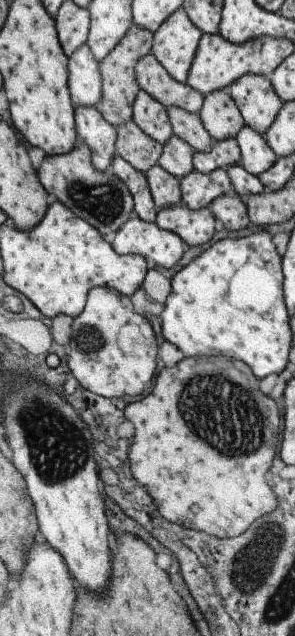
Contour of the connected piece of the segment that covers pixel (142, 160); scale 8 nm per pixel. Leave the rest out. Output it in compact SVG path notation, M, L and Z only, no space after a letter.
M133 121L118 126L115 144L116 154L132 164L136 170L146 173L157 165L163 146L144 134Z

